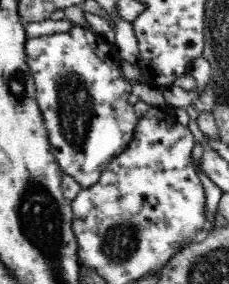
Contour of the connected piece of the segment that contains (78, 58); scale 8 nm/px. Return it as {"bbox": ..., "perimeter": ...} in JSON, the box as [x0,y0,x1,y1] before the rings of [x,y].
{"bbox":[25,25,139,189],"perimeter":[[[74,25],[66,32],[26,40],[25,54],[51,152],[63,173],[74,177],[82,189],[91,187],[103,168],[127,148],[139,121],[128,102],[133,86],[122,73],[117,46]]]}

